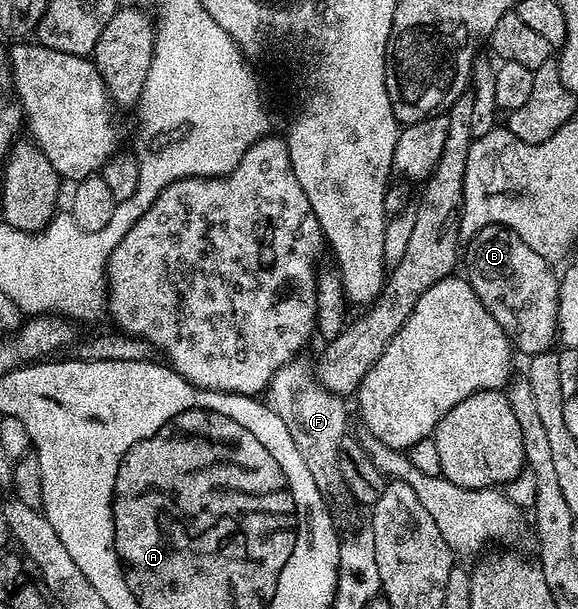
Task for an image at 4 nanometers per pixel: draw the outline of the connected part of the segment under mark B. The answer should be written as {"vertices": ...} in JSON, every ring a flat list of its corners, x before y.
{"vertices":[[498,223,486,225,474,238,467,240,462,263,463,266,464,263,468,266,466,278,474,289,474,293,478,293,478,297,482,301,482,305,486,305,490,317,494,317,494,321,498,321,498,325,502,325,502,329,512,340,513,348,519,354,521,351,524,357,531,357,553,350,552,342,555,344,558,339,556,326,558,325,558,297,560,296,558,275,557,272,552,272,555,271,553,264,538,257,538,253,534,253,534,249,530,249,530,245,526,245,526,241,522,241,522,237,518,237,518,233,514,233,509,227]]}

